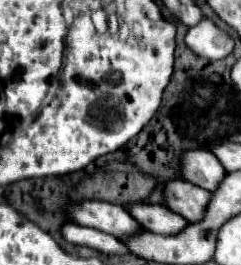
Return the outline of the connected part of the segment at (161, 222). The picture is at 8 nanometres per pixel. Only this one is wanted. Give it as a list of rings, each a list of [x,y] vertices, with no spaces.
[[[132,205],[130,213],[138,223],[158,235],[178,235],[190,225],[182,215],[176,215],[164,205]]]

